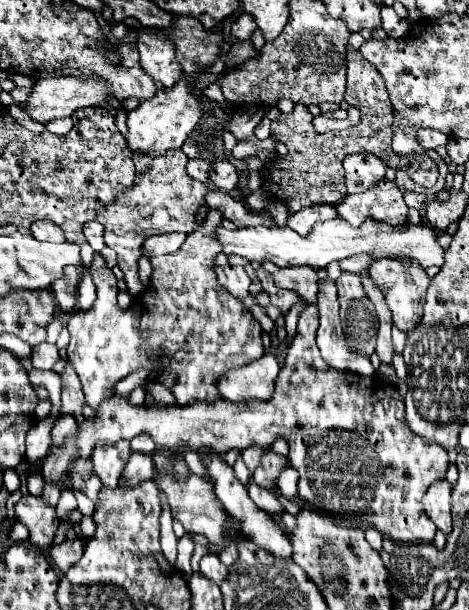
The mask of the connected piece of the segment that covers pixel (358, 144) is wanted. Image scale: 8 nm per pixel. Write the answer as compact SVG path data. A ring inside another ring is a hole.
M347 47L347 82L345 103L357 107L361 111L361 121L357 127L339 133L317 133L313 129L313 121L307 121L305 105L295 105L293 113L281 113L271 123L271 135L285 143L287 155L275 157L273 161L265 163L261 169L263 185L261 189L267 191L273 199L285 203L287 213L293 215L303 207L311 205L337 205L348 193L343 185L343 159L351 153L373 153L377 155L387 167L395 171L405 171L417 185L433 187L437 181L437 165L426 154L397 155L391 149L391 123L393 123L393 109L389 103L389 93L385 91L385 83L375 71L375 67L363 59L357 49Z

